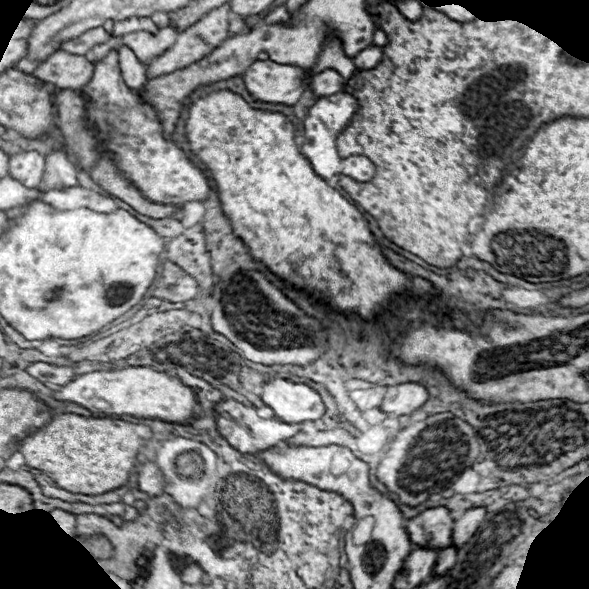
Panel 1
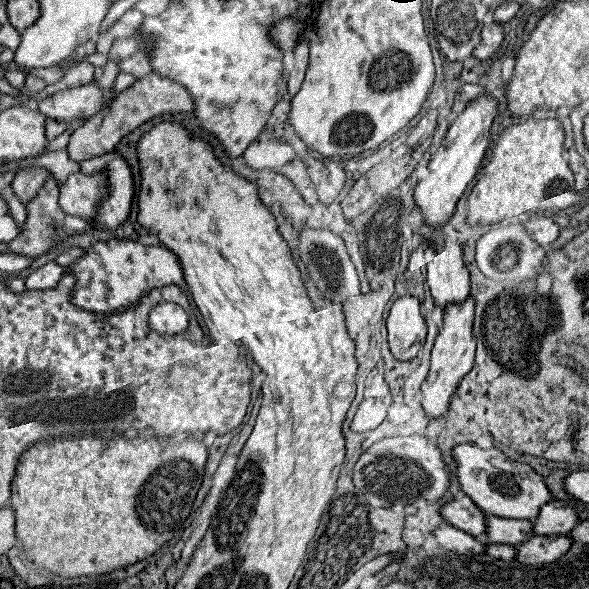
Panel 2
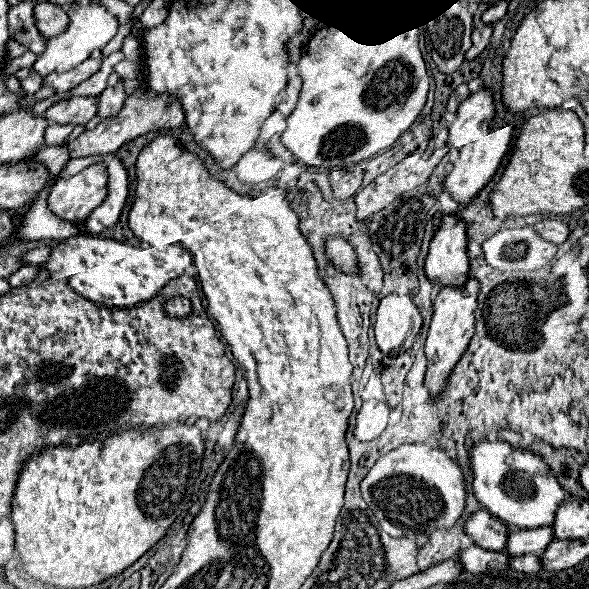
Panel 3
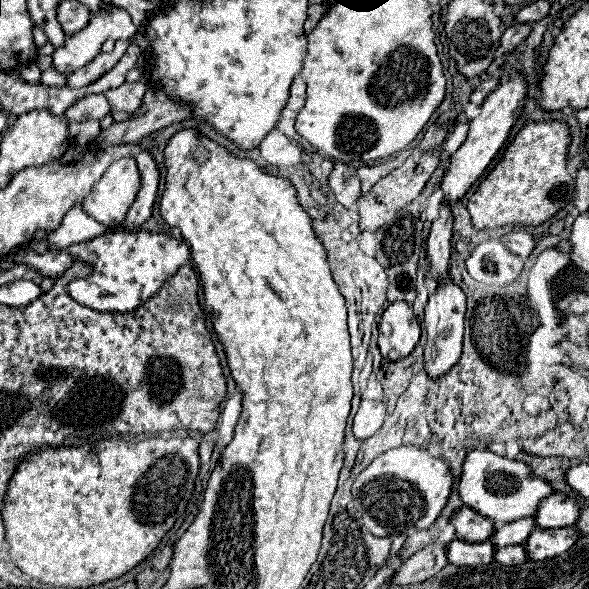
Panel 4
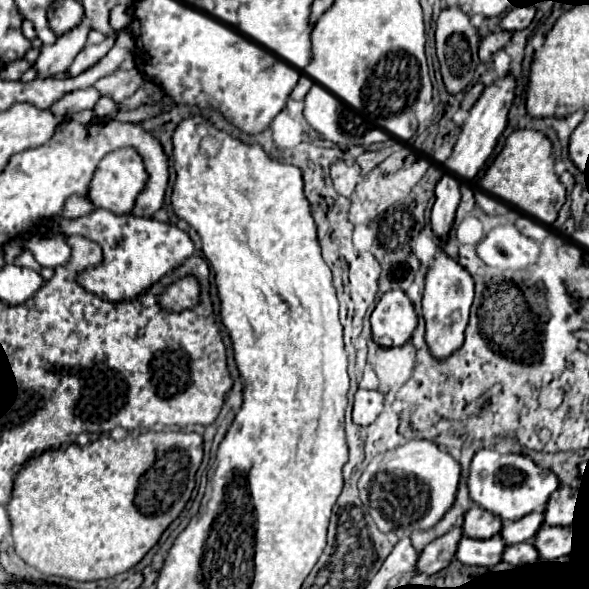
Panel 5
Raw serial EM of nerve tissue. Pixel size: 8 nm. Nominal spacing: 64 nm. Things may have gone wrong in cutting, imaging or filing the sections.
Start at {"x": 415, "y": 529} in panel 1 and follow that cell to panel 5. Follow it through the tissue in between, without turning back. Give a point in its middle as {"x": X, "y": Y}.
{"x": 480, "y": 524}

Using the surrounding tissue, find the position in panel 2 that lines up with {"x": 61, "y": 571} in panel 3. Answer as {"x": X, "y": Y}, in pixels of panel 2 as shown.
{"x": 64, "y": 558}

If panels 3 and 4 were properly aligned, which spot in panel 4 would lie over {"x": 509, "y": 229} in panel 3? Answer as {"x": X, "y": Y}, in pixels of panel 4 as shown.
{"x": 483, "y": 241}

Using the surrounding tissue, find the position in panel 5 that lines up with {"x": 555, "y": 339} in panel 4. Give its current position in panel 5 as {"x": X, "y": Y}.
{"x": 572, "y": 326}

